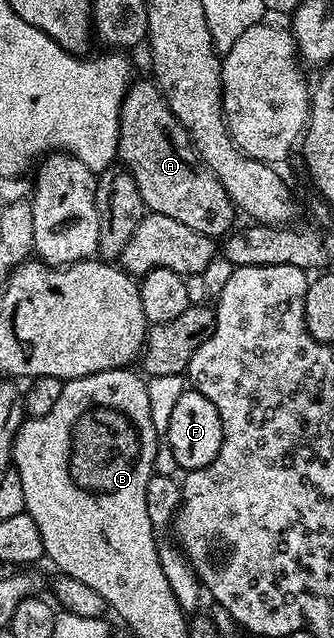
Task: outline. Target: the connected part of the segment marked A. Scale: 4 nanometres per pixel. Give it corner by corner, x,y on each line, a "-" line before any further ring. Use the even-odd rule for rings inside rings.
137,78
133,82
132,86
128,88
126,94
124,94
124,100
122,101
122,109
120,110
120,132
118,133
118,159
129,174
132,175
134,179
134,184
138,187
138,193
141,194
142,201
144,202
145,208
151,213
162,213
162,217
174,217
174,221
182,221
182,225
188,226
190,229
194,229
198,233
203,235
211,235
213,237
224,237
233,230
236,215
238,216
238,208
232,203
232,198
226,193
226,189
218,181
218,177
213,171
208,170
205,163
200,160
200,154
196,151
196,146
192,143
192,138
188,136
188,131
180,124
180,119
176,114
172,112
172,109
166,97
160,88
156,86
155,82
151,78
140,79

